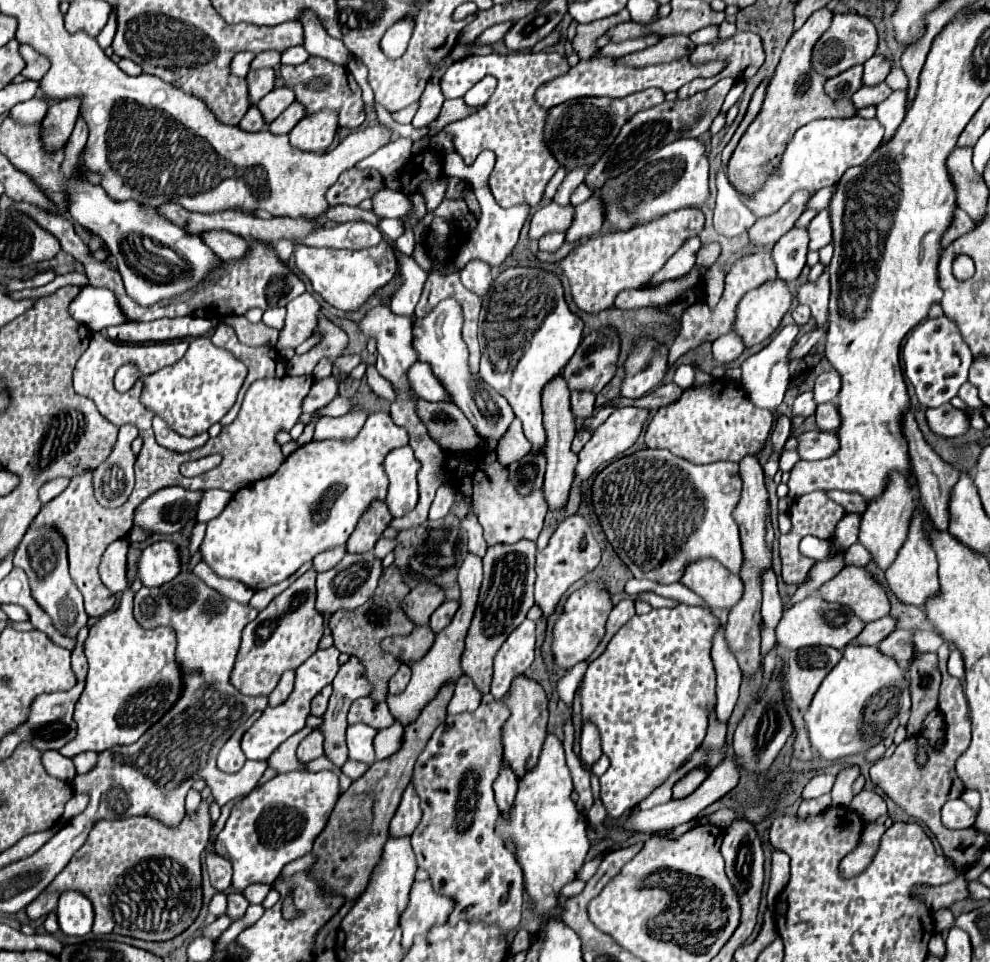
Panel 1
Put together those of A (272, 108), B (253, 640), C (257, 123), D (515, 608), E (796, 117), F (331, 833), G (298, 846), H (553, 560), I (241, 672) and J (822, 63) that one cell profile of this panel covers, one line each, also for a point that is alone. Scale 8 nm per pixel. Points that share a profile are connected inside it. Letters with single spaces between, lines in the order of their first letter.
A
B I
C
D
E
F
G
H
J

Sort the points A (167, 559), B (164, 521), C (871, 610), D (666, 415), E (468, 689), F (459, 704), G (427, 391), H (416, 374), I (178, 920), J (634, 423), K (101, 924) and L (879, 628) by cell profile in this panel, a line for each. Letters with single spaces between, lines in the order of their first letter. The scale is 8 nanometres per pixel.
A
B
C
D
E F
G H
I K
J
L

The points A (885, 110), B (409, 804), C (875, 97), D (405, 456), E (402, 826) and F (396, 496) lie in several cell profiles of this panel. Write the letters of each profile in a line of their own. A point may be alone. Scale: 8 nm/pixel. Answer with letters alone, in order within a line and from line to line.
A
B E
C
D F

